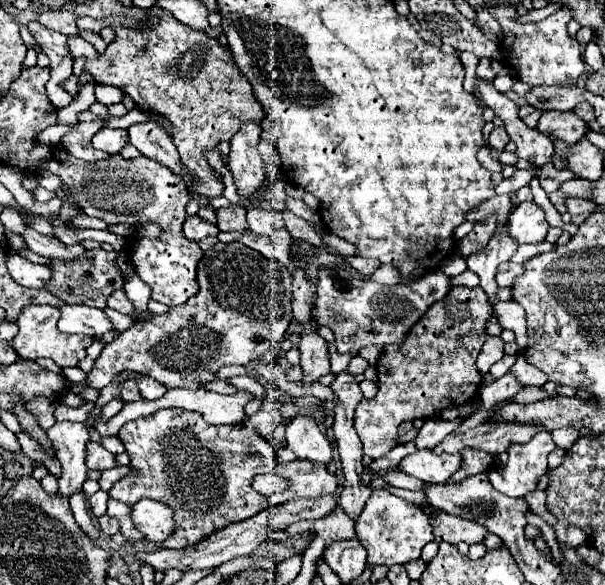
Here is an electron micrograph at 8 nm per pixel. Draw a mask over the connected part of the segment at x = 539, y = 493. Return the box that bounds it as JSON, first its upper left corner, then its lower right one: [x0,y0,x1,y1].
[525,490,557,524]

